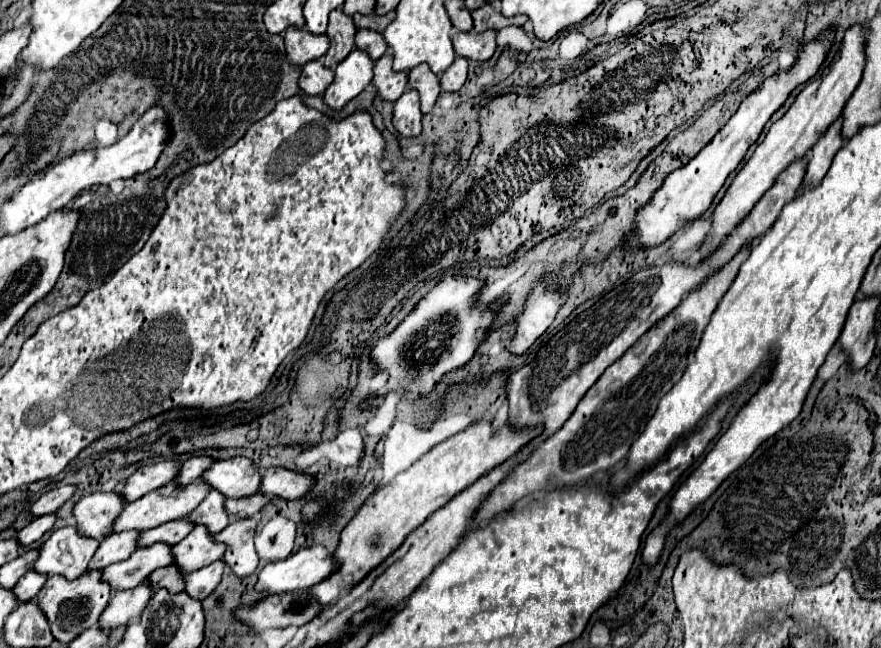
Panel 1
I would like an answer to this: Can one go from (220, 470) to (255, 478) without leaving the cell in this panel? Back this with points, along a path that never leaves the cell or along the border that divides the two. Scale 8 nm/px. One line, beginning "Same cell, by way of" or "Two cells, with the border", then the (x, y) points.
Same cell, by way of (251, 485)

